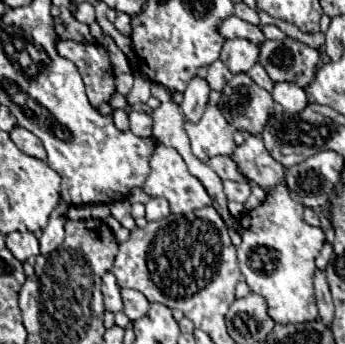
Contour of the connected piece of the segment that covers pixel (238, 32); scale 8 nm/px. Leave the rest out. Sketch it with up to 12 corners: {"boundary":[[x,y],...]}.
{"boundary":[[235,16],[221,24],[223,38],[245,38],[259,46],[265,36],[259,26]]}

